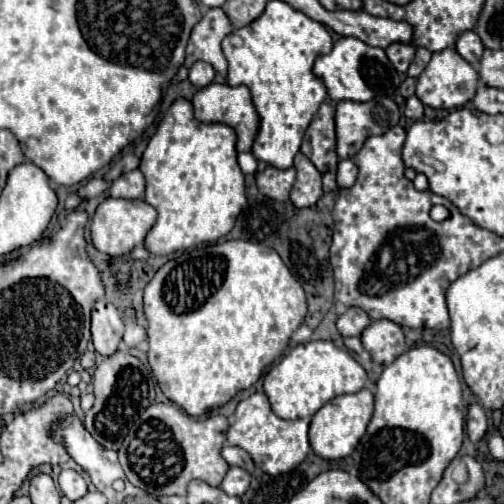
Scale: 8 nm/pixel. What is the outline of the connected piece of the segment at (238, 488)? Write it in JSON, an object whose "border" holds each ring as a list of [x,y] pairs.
{"border":[[[231,466],[221,482],[221,488],[229,494],[229,496],[243,496],[245,490],[249,488],[251,476],[247,470],[239,468],[239,466]]]}

